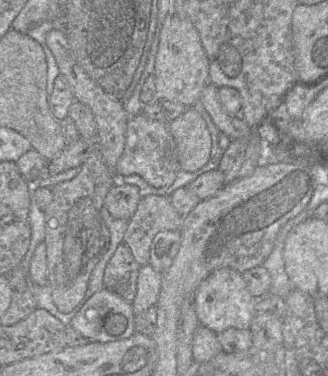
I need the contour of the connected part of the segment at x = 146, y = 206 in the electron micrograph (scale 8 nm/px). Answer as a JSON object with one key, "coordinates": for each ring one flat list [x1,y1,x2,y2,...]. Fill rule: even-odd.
{"coordinates":[[169,196,141,197,128,221,123,243,130,248,140,266,149,264,150,245,155,235,166,230,180,231,183,218,173,207]]}

